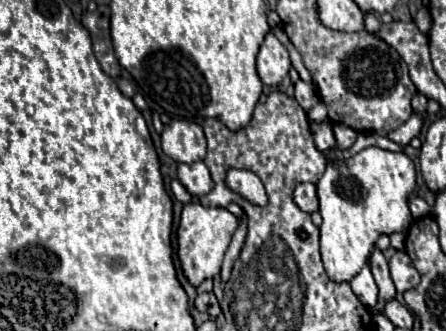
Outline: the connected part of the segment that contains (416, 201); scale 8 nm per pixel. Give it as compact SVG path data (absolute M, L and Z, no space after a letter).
M414 197L414 199L410 201L410 211L412 211L412 217L414 217L414 219L420 219L420 217L424 217L424 215L430 213L430 207L428 207L428 203L426 203L424 199Z

